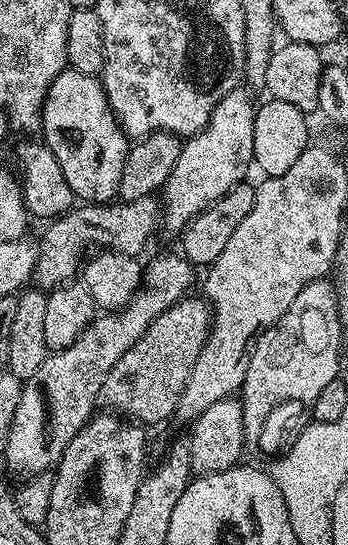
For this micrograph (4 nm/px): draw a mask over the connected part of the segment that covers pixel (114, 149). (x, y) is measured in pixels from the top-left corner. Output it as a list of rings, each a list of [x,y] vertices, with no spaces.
[[[67,67],[60,75],[56,75],[46,101],[42,104],[40,133],[46,136],[44,144],[52,151],[52,155],[56,155],[56,163],[60,163],[60,171],[64,171],[64,177],[68,179],[68,185],[79,202],[110,203],[118,197],[120,175],[124,175],[124,163],[130,154],[131,142],[122,132],[122,126],[118,124],[117,116],[110,106],[106,88],[95,74],[81,73]]]

